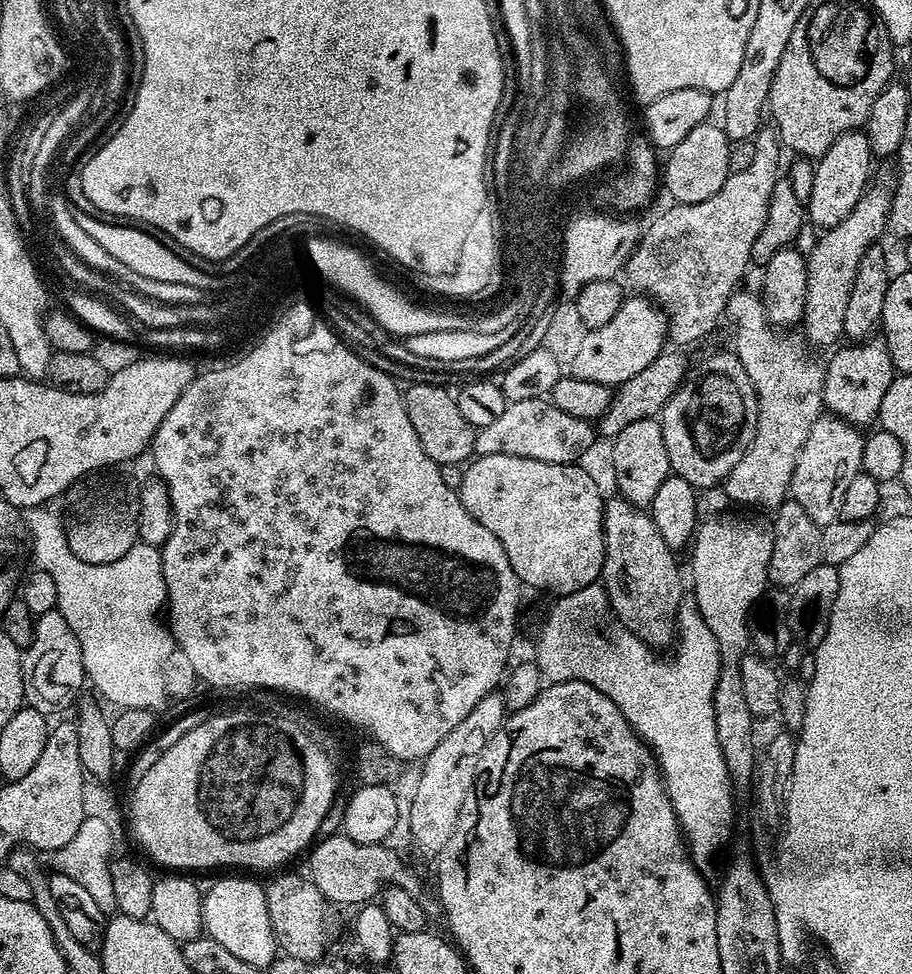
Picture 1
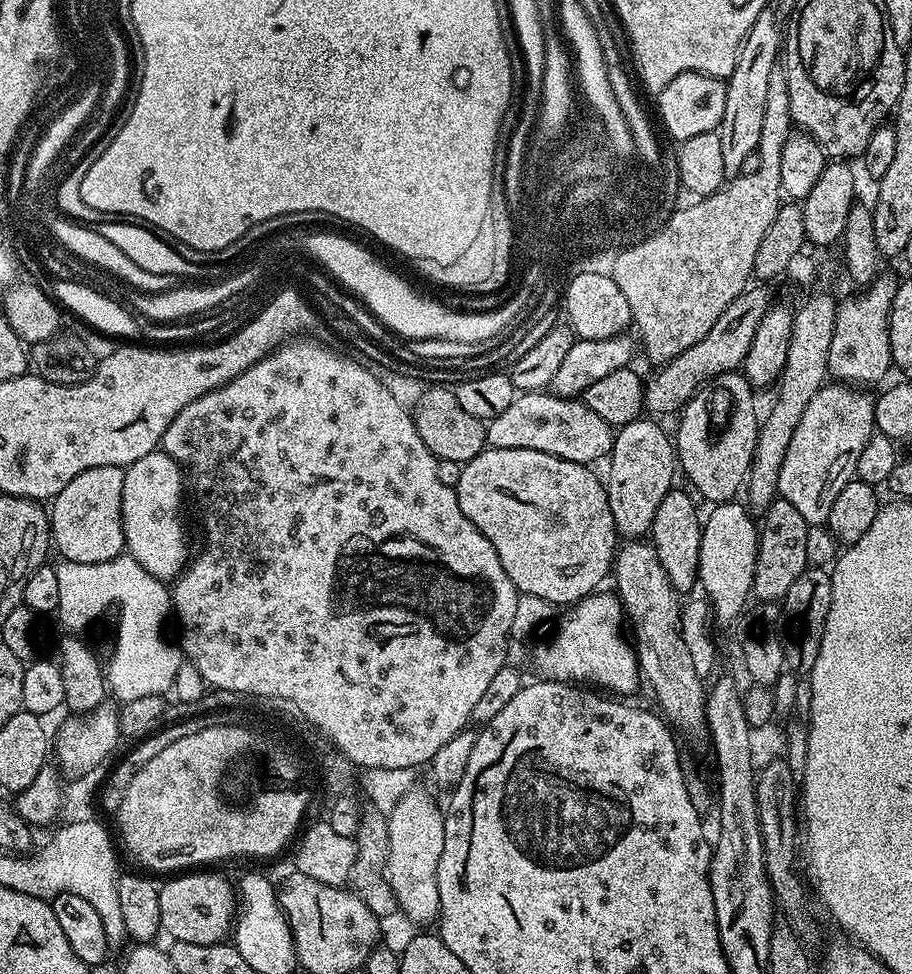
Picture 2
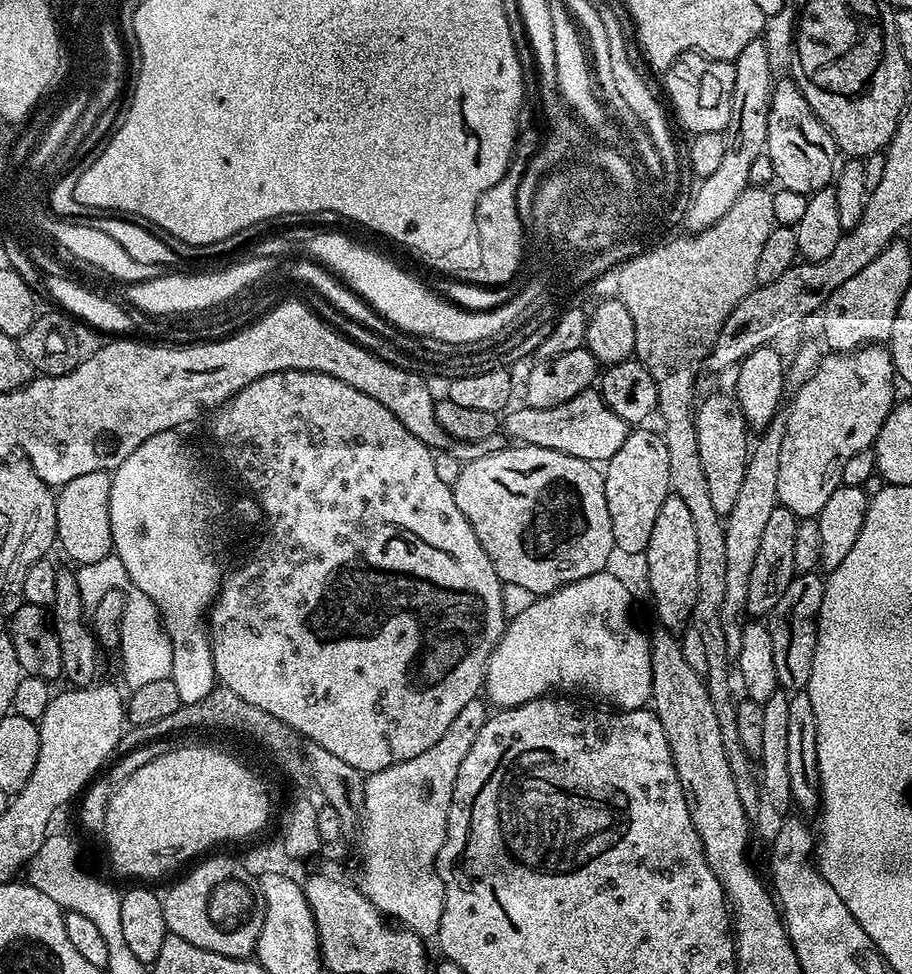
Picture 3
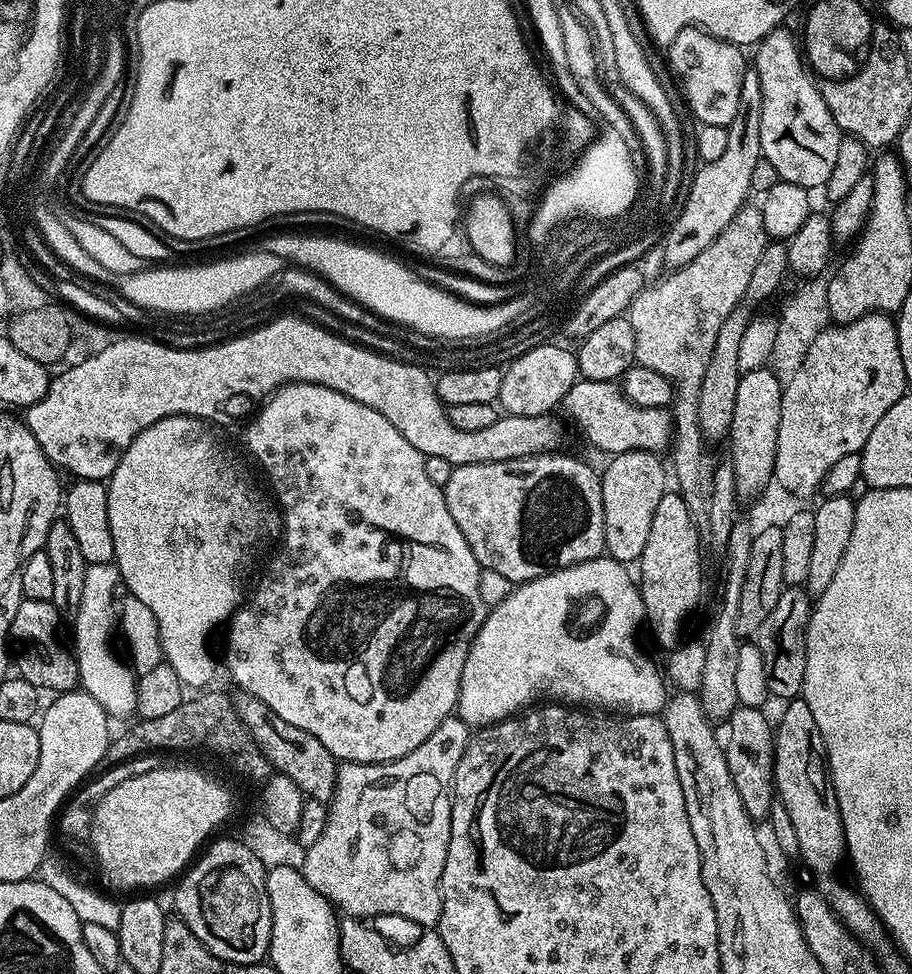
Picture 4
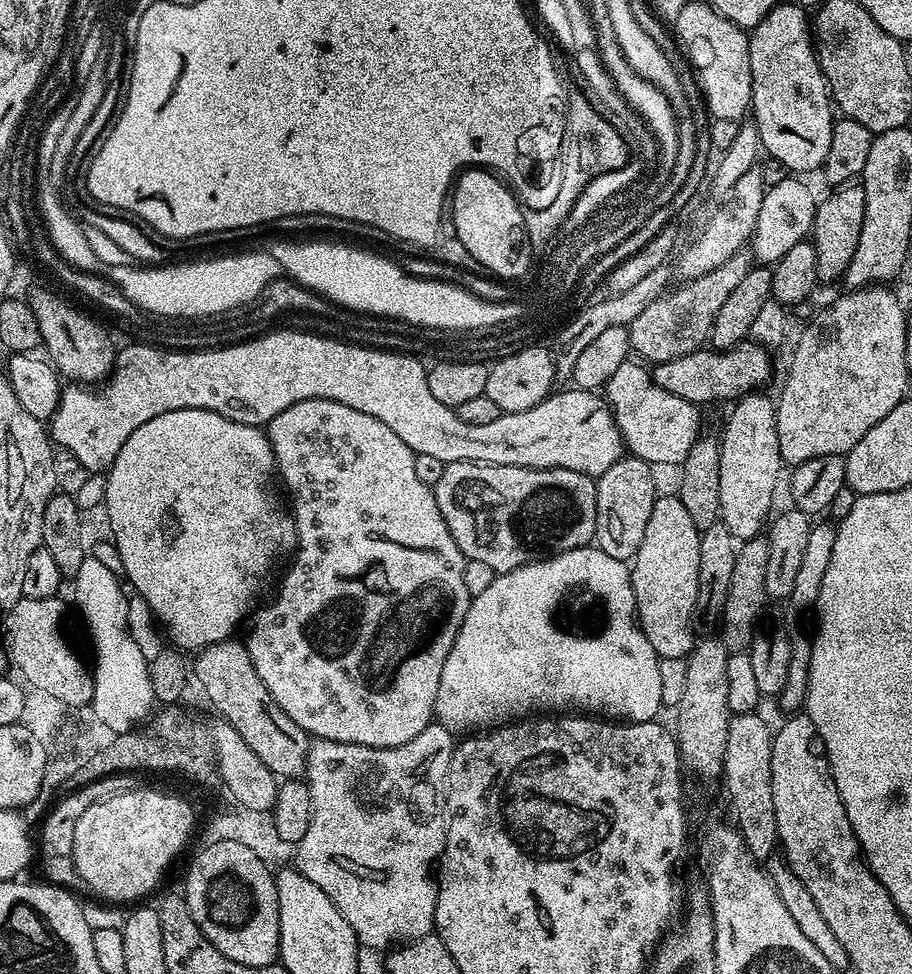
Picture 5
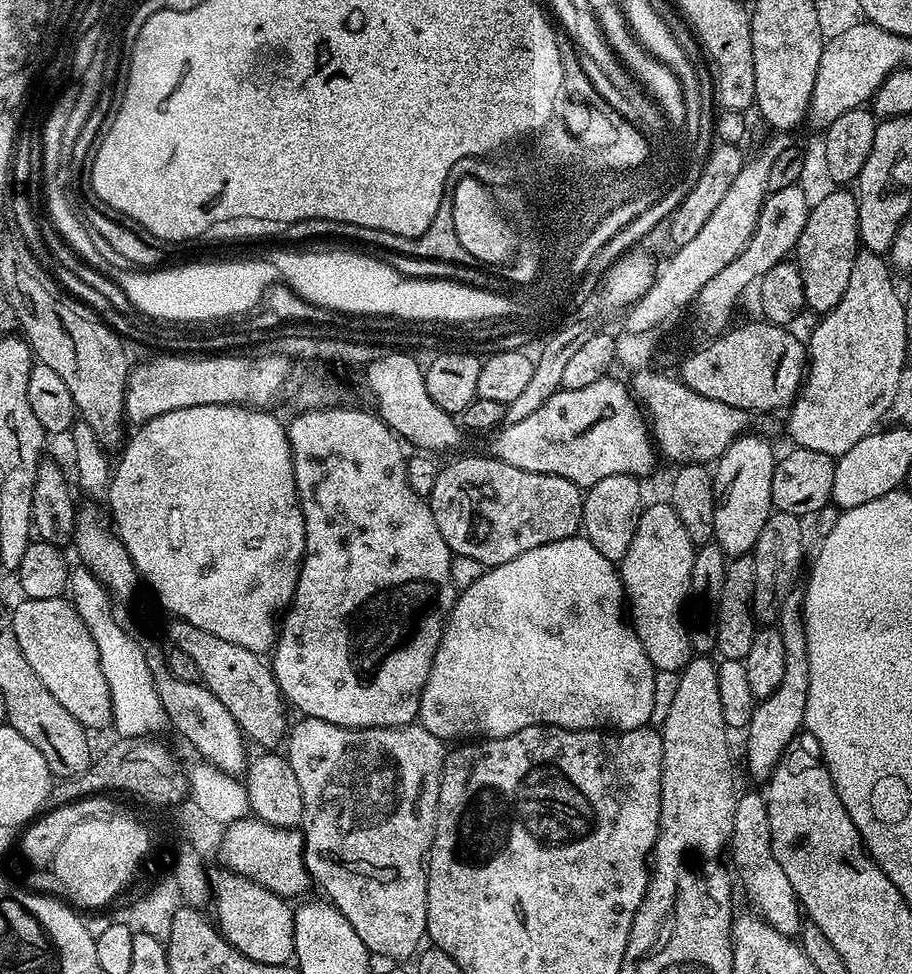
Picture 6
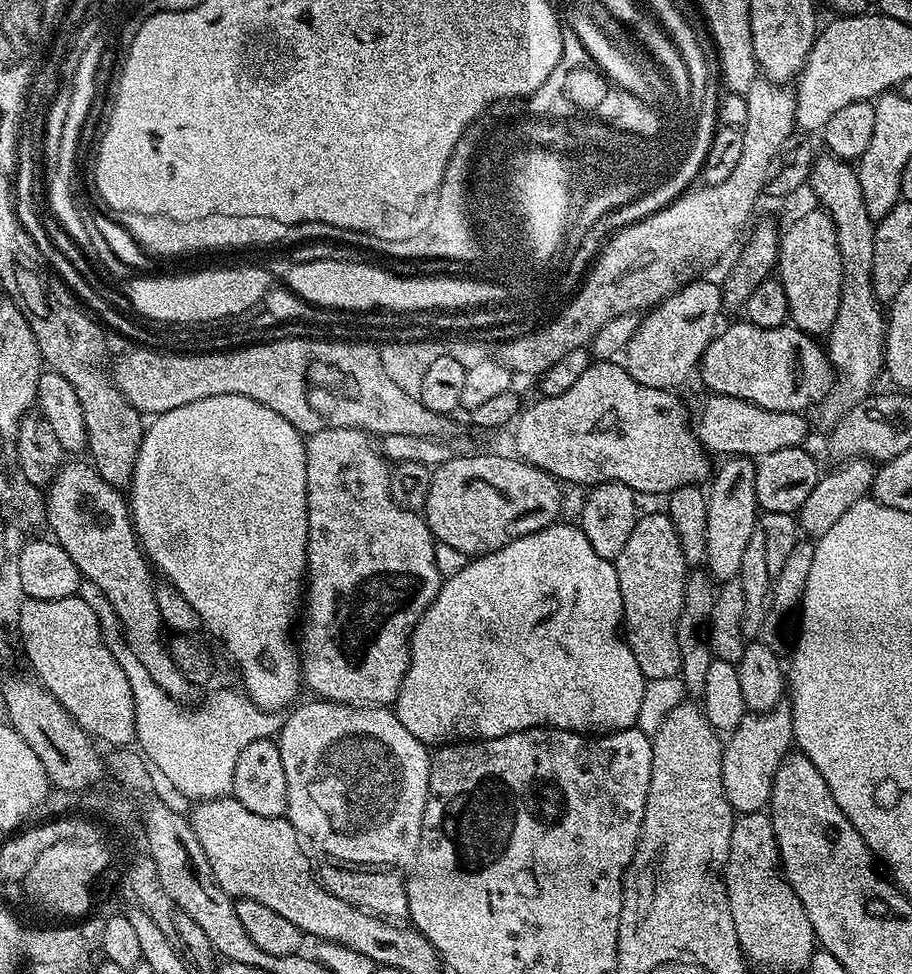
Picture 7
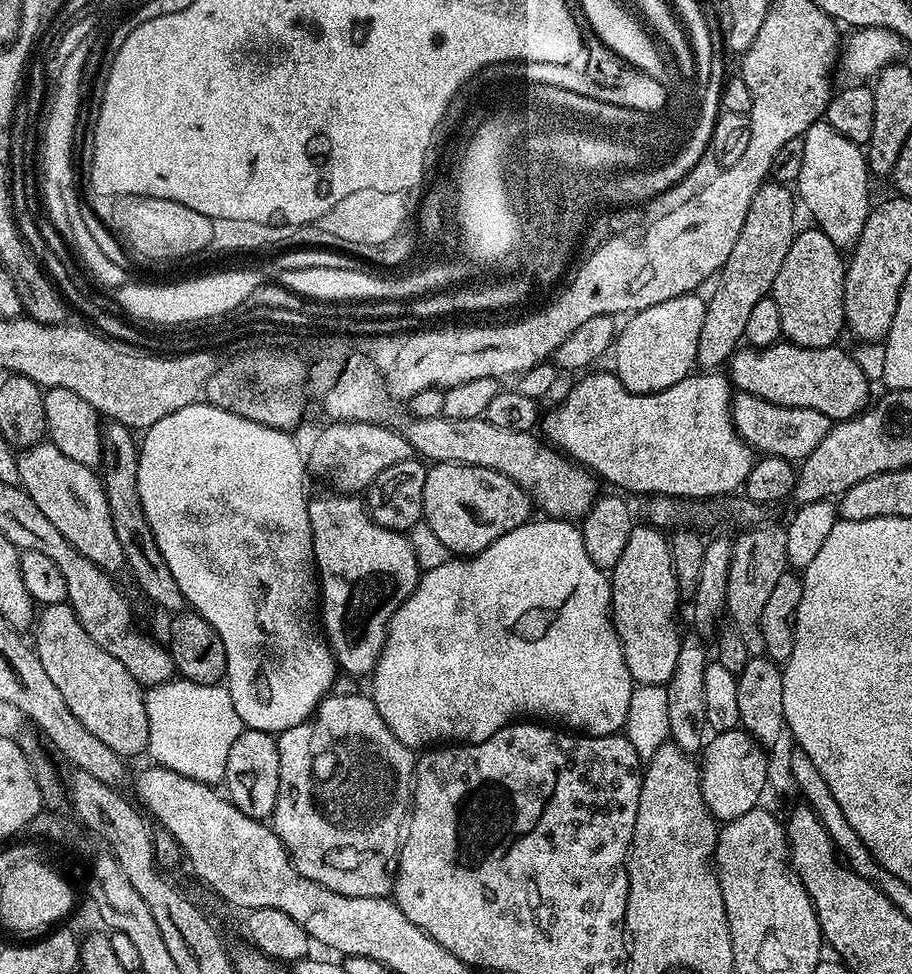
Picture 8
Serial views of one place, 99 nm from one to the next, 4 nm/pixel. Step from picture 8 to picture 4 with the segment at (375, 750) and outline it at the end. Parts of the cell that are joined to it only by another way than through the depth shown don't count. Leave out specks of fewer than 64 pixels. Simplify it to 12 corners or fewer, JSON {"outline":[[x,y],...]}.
{"outline":[[453,714],[406,758],[341,763],[303,853],[349,917],[435,929]]}

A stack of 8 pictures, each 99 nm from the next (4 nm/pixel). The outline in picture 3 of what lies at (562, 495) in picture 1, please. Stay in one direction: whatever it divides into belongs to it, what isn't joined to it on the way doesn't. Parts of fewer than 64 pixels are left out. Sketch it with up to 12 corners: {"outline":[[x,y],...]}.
{"outline":[[537,444],[463,465],[454,502],[533,597],[609,567],[604,473]]}

